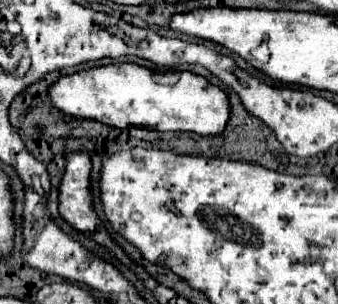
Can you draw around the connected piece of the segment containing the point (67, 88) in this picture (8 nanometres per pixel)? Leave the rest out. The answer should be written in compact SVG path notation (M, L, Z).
M108 64L60 76L50 88L52 106L74 118L90 118L108 126L140 126L150 130L186 130L220 134L228 122L226 92L192 72L148 70L138 64Z

